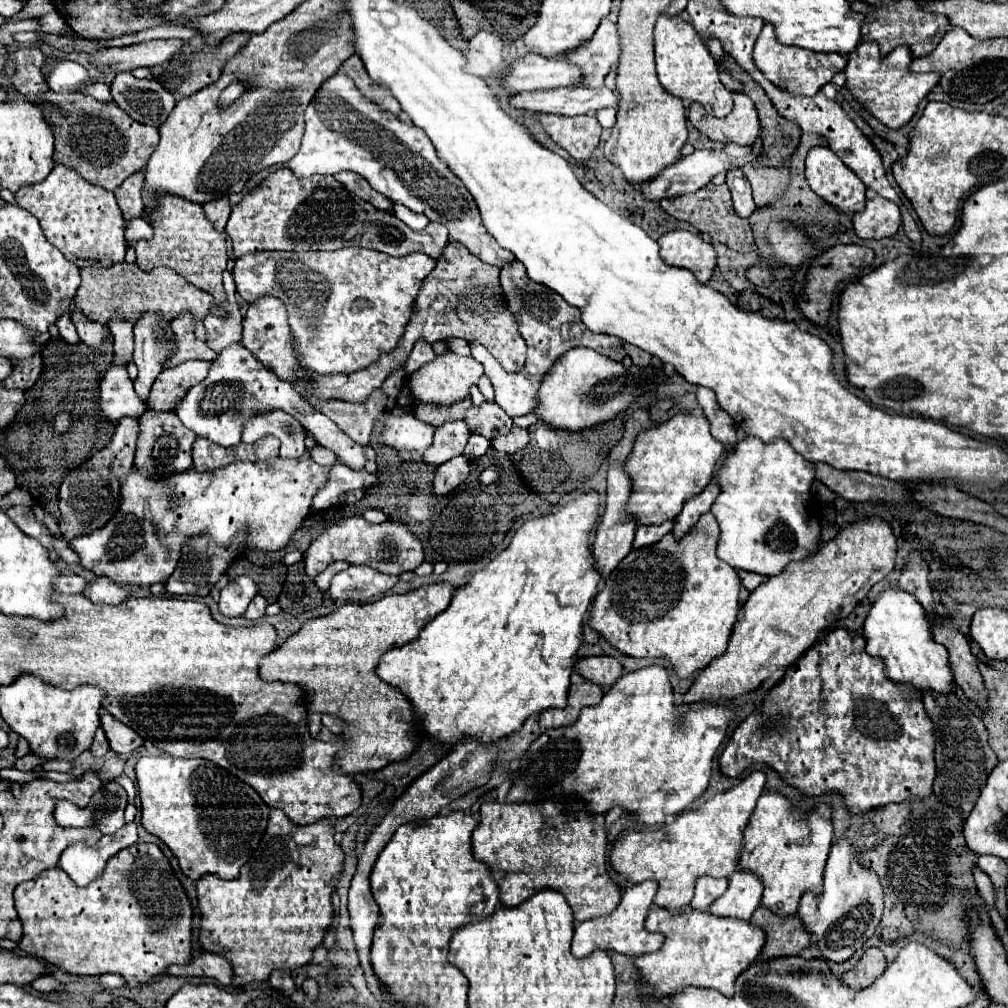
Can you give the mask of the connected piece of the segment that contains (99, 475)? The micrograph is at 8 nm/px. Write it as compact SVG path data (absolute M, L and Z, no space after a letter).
M123 417L117 423L111 441L83 465L71 469L63 479L59 487L59 529L67 541L71 537L91 533L91 529L101 529L107 519L115 515L115 509L119 507L119 477L129 473L133 467L137 433L137 417Z

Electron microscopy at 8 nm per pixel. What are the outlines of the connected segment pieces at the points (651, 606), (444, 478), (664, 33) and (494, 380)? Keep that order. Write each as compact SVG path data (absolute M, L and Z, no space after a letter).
M705 513L681 539L675 539L673 533L667 533L653 545L633 549L601 585L591 603L589 625L625 655L667 657L681 679L687 679L691 673L707 667L727 649L727 641L733 633L733 625L737 623L737 613L741 607L739 573L735 567L719 561L715 555L719 533L717 519L711 513Z
M457 455L445 461L443 465L439 465L435 471L435 481L433 481L435 495L451 493L459 483L467 479L467 473L469 473L469 459L463 455Z
M659 15L655 25L655 61L657 75L665 89L681 99L701 103L707 113L715 117L725 117L733 109L731 91L723 87L717 75L717 63L711 57L705 41L699 37L695 27L681 19L681 15Z
M513 261L511 265L501 269L501 289L505 293L509 311L515 315L517 325L519 325L519 333L527 343L527 361L525 367L517 373L507 373L499 361L477 341L471 341L471 353L473 357L485 367L485 377L491 381L493 389L495 389L495 403L509 415L527 415L533 409L535 397L537 397L537 389L539 389L539 381L541 377L547 373L547 369L571 347L591 347L595 351L599 351L601 355L607 355L609 359L621 361L625 357L625 349L623 349L623 341L611 335L601 335L601 333L591 333L583 321L581 321L581 313L577 307L569 305L567 301L563 301L563 297L559 297L553 289L535 283L527 277L523 263Z

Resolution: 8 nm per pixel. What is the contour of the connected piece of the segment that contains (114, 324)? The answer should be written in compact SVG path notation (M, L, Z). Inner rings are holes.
M111 321L111 335L115 343L115 365L129 365L133 359L133 325L127 321Z

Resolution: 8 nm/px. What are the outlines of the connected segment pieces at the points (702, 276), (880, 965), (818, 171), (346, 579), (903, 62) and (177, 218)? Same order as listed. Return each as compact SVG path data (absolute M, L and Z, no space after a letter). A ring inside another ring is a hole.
M677 229L659 237L657 243L661 247L661 259L667 265L685 265L685 269L695 273L699 283L711 279L715 269L715 249L707 239Z
M869 947L865 949L863 957L855 963L855 967L847 973L843 973L843 981L845 985L853 987L853 989L863 989L867 985L871 985L883 971L885 971L887 963L885 963L885 955L881 949L877 947Z
M817 145L807 155L809 187L843 213L857 213L865 205L863 181L829 149Z
M349 565L345 571L337 573L331 579L331 587L327 595L339 601L365 603L371 597L375 599L381 593L389 591L397 581L399 577L389 577L367 565Z
M867 41L849 55L849 63L845 67L849 91L867 107L867 111L871 111L883 125L891 129L905 127L911 121L911 117L917 113L917 105L921 103L921 99L927 97L927 93L939 83L941 77L937 71L913 73L909 69L911 61L913 53L911 49L907 49L907 45L899 45L889 55L881 57L879 45L875 41Z
M163 197L159 209L151 213L149 219L155 235L151 241L139 241L135 245L137 265L141 269L153 269L159 265L175 269L181 277L185 277L201 290L211 293L214 300L210 314L225 317L221 308L226 301L222 273L229 259L225 247L225 233L217 233L213 229L213 225L203 215L201 205L177 197Z

